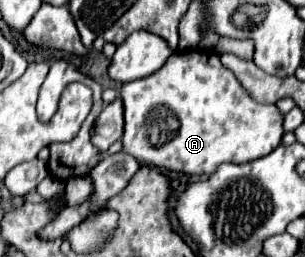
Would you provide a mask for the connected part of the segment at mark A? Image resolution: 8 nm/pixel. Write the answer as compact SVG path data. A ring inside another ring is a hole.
M187 49L173 53L167 63L149 77L121 87L125 109L123 149L141 163L179 171L185 175L211 175L219 163L247 163L271 153L283 137L283 115L275 105L259 105L247 97L233 73L225 69L219 55L209 49Z

